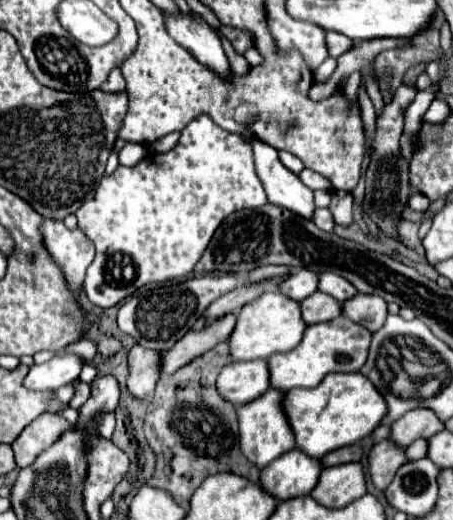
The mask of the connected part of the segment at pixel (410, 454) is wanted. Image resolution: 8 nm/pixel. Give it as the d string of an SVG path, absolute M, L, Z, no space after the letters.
M423 438L415 440L415 442L407 448L407 452L405 452L405 456L407 456L409 462L411 462L411 460L425 458L425 454L427 454L427 440L423 440Z

